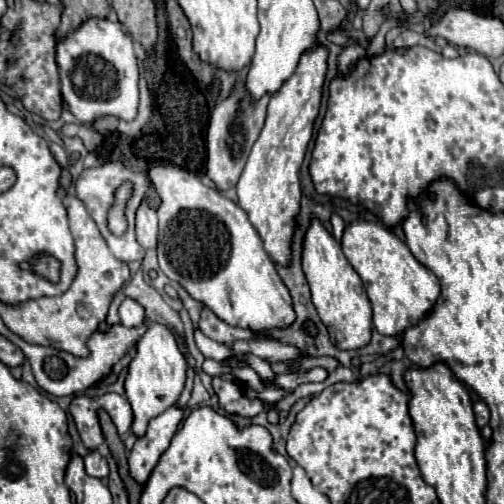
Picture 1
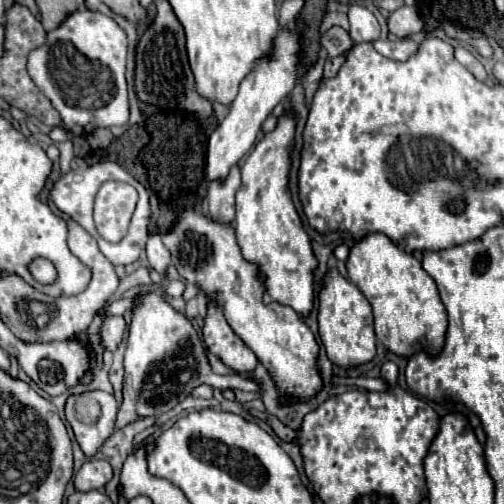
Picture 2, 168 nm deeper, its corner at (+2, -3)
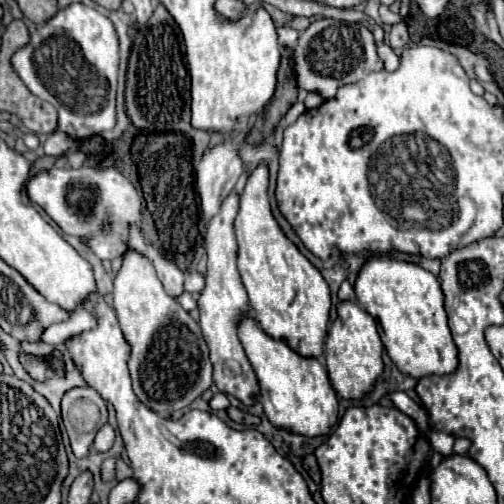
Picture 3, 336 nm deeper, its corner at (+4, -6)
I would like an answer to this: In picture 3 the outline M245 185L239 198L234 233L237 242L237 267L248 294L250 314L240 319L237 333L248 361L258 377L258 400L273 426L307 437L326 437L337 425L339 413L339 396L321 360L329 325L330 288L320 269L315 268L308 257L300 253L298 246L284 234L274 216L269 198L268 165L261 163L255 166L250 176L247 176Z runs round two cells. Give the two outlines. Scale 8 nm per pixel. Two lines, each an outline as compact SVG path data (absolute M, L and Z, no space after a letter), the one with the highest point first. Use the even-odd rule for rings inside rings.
M258 164L247 176L234 221L237 267L249 299L250 316L268 336L284 338L301 356L324 356L329 325L330 288L307 256L291 242L273 214L269 198L269 169Z
M250 314L240 319L237 333L248 361L258 377L258 400L273 426L307 437L326 437L331 433L338 421L339 396L330 382L321 358L301 356L288 346L286 339L268 336Z

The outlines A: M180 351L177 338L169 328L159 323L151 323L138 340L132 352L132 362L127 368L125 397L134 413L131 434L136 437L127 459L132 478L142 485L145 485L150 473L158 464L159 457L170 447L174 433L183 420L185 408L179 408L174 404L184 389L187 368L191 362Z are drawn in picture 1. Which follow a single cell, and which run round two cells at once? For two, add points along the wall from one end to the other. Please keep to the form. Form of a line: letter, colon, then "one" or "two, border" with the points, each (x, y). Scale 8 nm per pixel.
A: two, border (173, 405), (170, 405), (156, 415), (147, 424), (144, 434), (136, 439)

